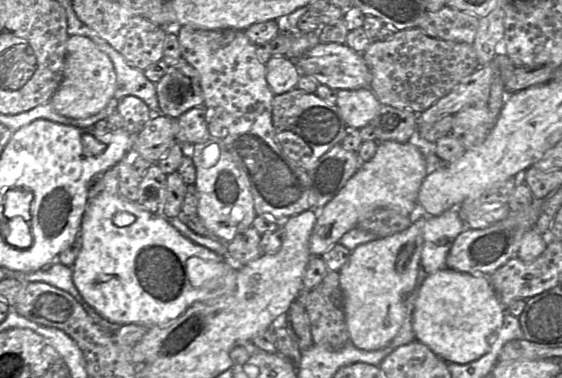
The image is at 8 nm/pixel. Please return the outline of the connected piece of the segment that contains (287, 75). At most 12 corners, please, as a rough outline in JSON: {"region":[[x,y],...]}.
{"region":[[272,55],[265,66],[274,95],[296,88],[300,72],[295,61]]}

